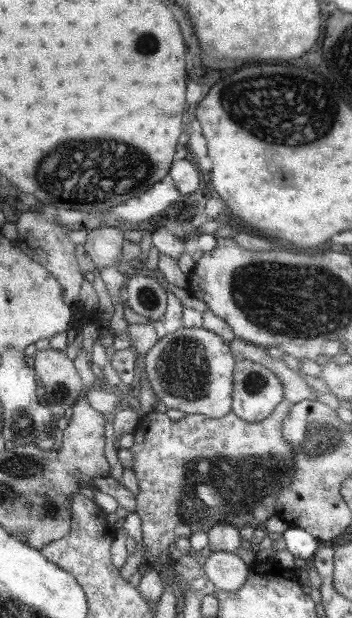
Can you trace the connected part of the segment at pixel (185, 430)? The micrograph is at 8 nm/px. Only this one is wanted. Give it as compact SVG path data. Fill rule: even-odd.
M285 402L284 404L280 404L272 412L272 415L268 416L268 419L262 420L261 422L244 421L243 418L238 417L234 412L230 412L226 416L216 419L206 417L202 414L188 414L182 419L172 420L168 418L166 413L158 412L158 410L154 409L150 413L140 417L133 431L134 443L130 447L130 451L134 455L134 465L131 469L134 471L136 479L138 479L140 488L140 492L135 497L137 499L135 513L140 517L143 545L145 546L146 554L151 560L157 560L158 555L168 554L168 548L172 543L175 543L176 539L180 539L180 537L189 539L193 533L199 531L207 532L214 524L226 522L236 526L238 529L241 529L243 525L250 525L253 528L257 528L263 527L266 520L276 515L275 507L279 501L279 493L292 484L292 480L295 479L296 475L295 450L292 449L292 443L288 441L284 434L284 423L291 413L292 403Z

